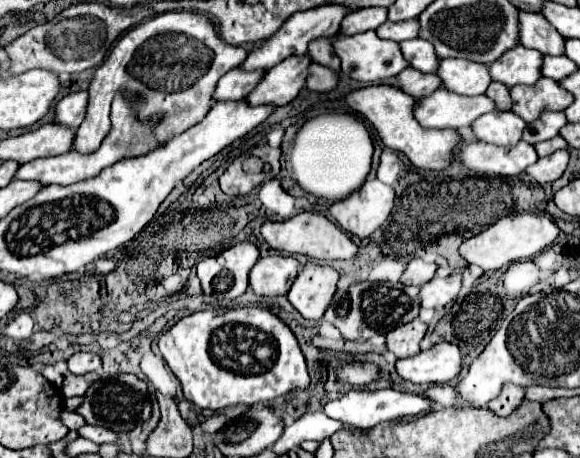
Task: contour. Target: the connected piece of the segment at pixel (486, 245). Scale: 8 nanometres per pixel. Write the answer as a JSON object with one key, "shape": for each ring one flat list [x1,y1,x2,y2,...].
{"shape":[[511,213,499,219,497,223,493,223,489,229,481,231,479,235,463,241,459,247,459,255,471,265,479,265,485,271,489,269,495,271,513,261,523,261,541,253,547,245,555,241,557,235,559,235,559,229,549,217,543,217,537,213]]}

